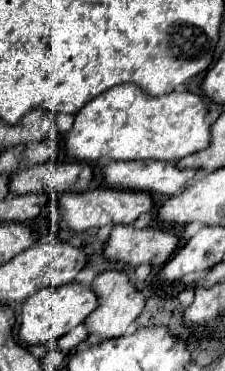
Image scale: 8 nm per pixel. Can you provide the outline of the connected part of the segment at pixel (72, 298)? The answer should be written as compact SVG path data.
M64 284L58 288L44 288L30 296L22 304L22 322L20 322L20 344L32 346L32 344L50 344L58 338L62 338L70 328L84 322L84 318L98 306L96 294L90 288L84 288L80 284Z

